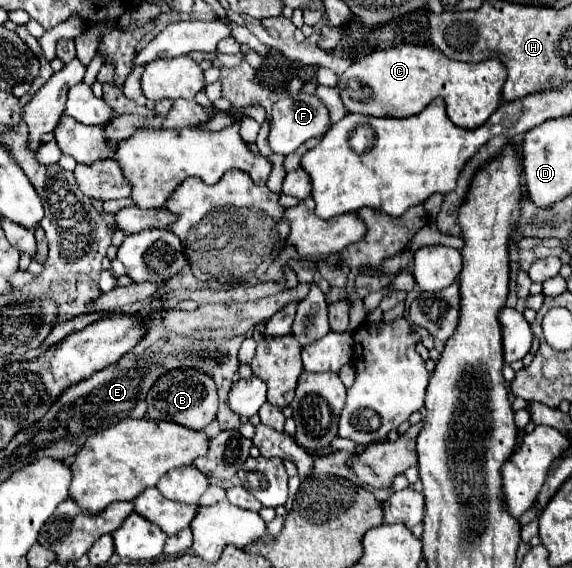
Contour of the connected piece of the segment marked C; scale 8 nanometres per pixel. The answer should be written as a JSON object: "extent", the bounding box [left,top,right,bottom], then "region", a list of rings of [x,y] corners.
{"extent":[338,44,506,128],"region":[[[402,44],[402,46],[396,46],[396,48],[388,48],[388,50],[376,50],[376,52],[368,54],[366,58],[360,58],[358,62],[354,62],[340,76],[338,90],[340,90],[342,102],[344,102],[348,112],[360,112],[360,114],[366,114],[366,116],[394,116],[394,118],[420,114],[428,106],[428,102],[442,96],[446,100],[448,118],[456,126],[478,128],[500,106],[500,94],[502,94],[504,82],[506,82],[506,68],[500,62],[500,58],[496,58],[496,56],[486,58],[478,64],[470,64],[470,62],[450,60],[448,56],[444,56],[440,50],[436,50],[432,46]]]}

